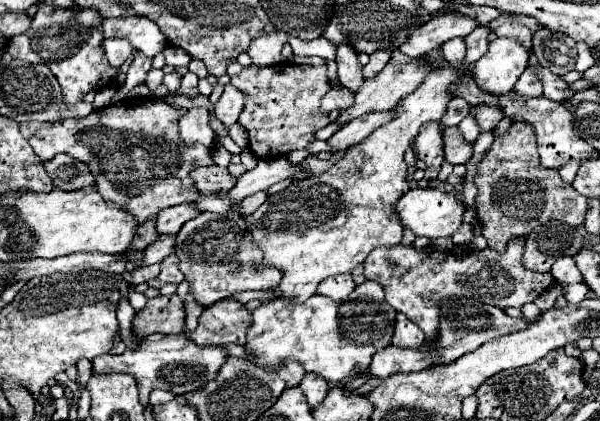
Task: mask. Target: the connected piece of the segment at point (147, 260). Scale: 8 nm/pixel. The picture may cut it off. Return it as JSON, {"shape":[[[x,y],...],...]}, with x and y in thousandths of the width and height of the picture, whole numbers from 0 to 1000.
{"shape":[[[268,558],[258,577],[252,577],[248,587],[242,587],[235,601],[238,601],[238,615],[235,615],[235,629],[252,629],[252,625],[265,625],[268,615],[275,615],[278,606],[288,601],[288,572],[292,563],[282,563],[282,558]]]}

